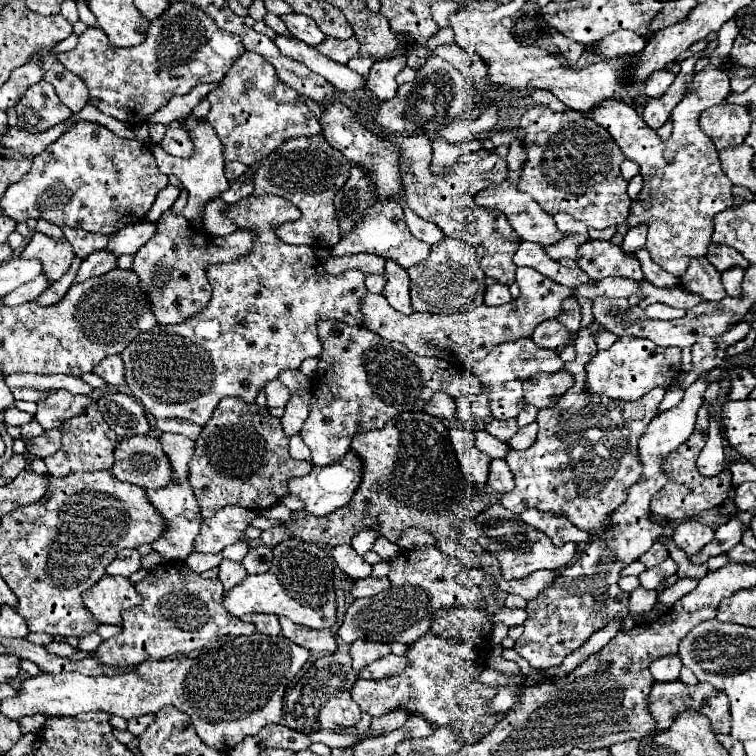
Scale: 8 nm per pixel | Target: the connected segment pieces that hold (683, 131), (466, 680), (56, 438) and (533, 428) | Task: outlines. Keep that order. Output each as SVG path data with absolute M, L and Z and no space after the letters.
M708 65L696 73L692 93L686 95L674 109L674 131L668 141L662 141L632 107L616 99L600 103L596 113L586 115L616 139L626 159L640 165L644 185L638 193L638 199L630 203L626 223L628 227L648 227L646 249L652 261L676 277L686 273L692 259L702 259L708 255L708 245L714 231L714 215L734 205L732 181L722 171L712 139L698 127L700 111L718 105L728 97L728 93L730 83L724 67Z
M476 607L436 611L430 631L416 643L412 643L406 653L406 657L410 659L408 671L404 671L404 675L380 681L366 681L358 677L350 689L352 699L360 705L362 711L370 713L372 717L382 715L392 707L408 707L410 713L420 711L420 715L428 715L432 727L450 725L462 731L464 741L480 741L482 735L486 735L500 721L492 719L486 709L490 699L496 695L496 687L480 687L480 683L476 683L476 675L486 667L486 650L489 644L481 637L481 627L488 619L502 621L504 625L514 627L524 623L526 611L504 607L492 617L486 611L478 611Z
M50 429L50 431L44 431L40 437L36 437L32 443L32 449L30 449L30 455L34 455L34 457L50 457L50 455L54 455L54 453L58 453L60 451L60 447L62 447L62 443L60 443L60 437L62 437L62 433L60 433L60 429Z
M530 423L530 425L518 429L518 433L508 441L508 445L510 445L510 449L524 451L524 449L532 447L532 443L536 441L536 435L538 435L538 425Z

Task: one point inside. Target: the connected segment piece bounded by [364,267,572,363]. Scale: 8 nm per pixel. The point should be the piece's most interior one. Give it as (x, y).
(473, 334)

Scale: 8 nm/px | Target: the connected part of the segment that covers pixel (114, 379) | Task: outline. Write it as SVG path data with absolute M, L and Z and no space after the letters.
M108 357L104 359L104 363L100 363L100 367L96 367L94 373L98 373L110 385L122 385L124 383L124 361L120 357Z

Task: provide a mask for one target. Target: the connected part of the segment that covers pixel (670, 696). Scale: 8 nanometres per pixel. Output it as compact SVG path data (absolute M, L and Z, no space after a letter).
M668 681L668 683L656 683L650 691L650 711L656 719L656 729L658 731L666 731L670 725L672 725L672 719L678 711L690 707L690 709L696 709L700 713L704 713L710 723L712 723L712 731L714 733L730 733L730 711L728 711L728 697L724 693L720 693L718 689L714 689L712 685L706 685L706 683L696 683L696 685L686 685L682 681Z

